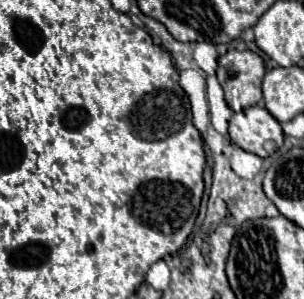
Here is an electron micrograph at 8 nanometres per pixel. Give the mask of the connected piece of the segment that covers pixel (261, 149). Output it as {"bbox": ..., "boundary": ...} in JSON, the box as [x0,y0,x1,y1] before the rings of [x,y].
{"bbox":[228,105,284,157],"boundary":[[[262,105],[234,113],[228,133],[238,147],[260,157],[272,155],[284,141],[280,123]]]}

